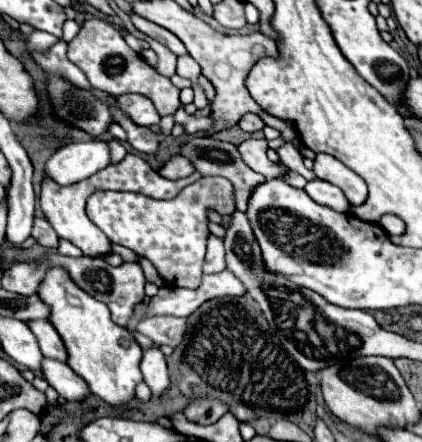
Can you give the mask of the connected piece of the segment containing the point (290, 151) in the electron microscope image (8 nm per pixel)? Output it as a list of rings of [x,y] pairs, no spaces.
[[[285,143],[283,147],[279,147],[279,149],[277,149],[277,153],[281,159],[281,163],[291,170],[298,172],[300,175],[305,177],[307,181],[317,179],[317,175],[315,175],[312,170],[305,167],[302,155],[291,143]]]

